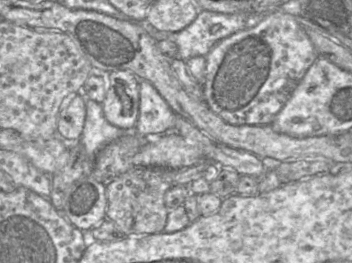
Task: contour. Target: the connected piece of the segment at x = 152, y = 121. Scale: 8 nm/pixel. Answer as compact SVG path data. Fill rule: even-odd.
M146 80L139 82L139 116L133 131L143 137L157 137L167 133L176 133L176 114Z

